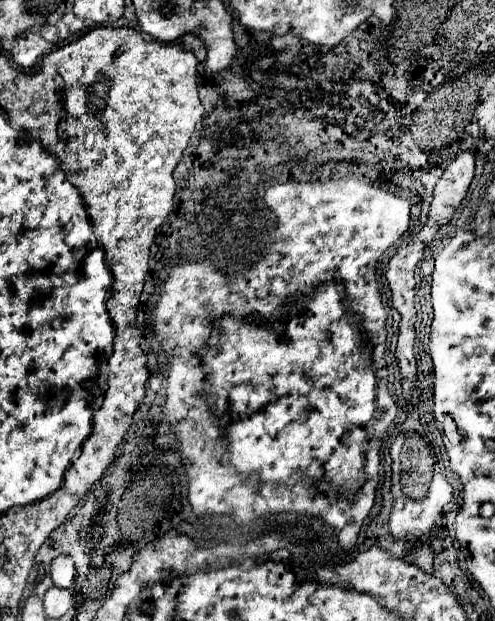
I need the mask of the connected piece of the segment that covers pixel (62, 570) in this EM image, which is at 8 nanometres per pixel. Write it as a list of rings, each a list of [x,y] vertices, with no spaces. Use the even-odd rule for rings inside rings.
[[[60,554],[52,560],[52,566],[50,566],[50,572],[52,572],[52,580],[58,588],[70,588],[74,584],[74,562],[68,554]]]

